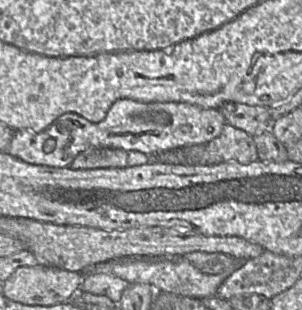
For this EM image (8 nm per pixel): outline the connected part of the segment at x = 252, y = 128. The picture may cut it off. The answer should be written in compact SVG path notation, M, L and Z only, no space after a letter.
M227 102L218 109L223 114L226 124L241 129L251 136L269 131L275 119L265 106Z

